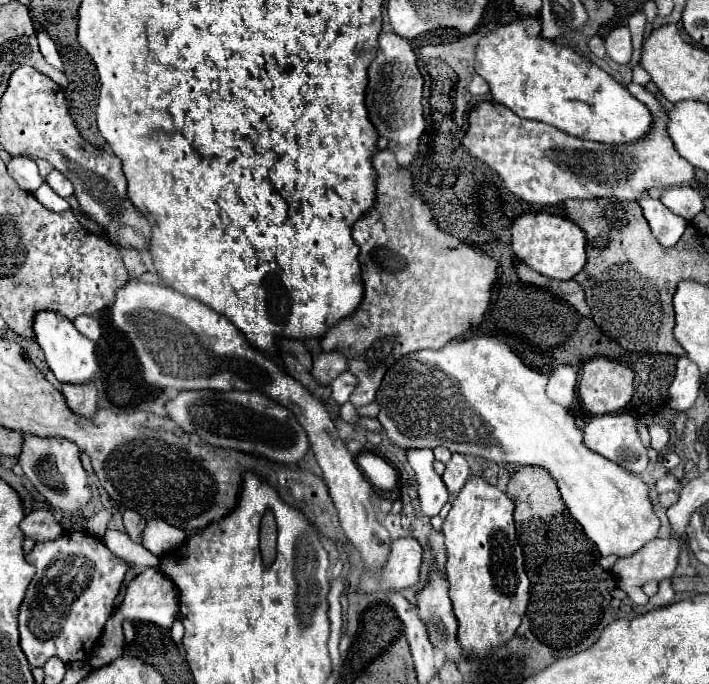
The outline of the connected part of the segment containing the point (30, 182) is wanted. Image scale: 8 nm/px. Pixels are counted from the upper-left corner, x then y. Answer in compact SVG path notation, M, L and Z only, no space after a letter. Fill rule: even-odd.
M27 156L11 158L7 162L7 172L15 180L15 184L25 192L35 192L43 184L43 178L39 176L37 164Z

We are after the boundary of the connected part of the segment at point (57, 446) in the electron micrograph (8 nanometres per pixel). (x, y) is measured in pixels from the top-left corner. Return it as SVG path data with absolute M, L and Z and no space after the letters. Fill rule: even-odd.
M23 434L19 466L23 468L29 482L47 498L47 502L53 504L55 508L61 508L63 512L77 512L91 498L87 472L83 470L81 458L79 458L79 448L71 440Z

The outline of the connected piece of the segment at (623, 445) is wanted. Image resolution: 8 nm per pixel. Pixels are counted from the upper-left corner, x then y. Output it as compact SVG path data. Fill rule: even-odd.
M603 414L603 416L593 416L585 430L583 430L583 442L589 450L605 456L607 460L613 460L617 462L619 466L623 466L625 470L633 472L633 474L641 474L647 464L649 464L649 458L647 458L647 450L643 448L641 444L641 438L639 438L639 432L637 432L637 420L629 414Z

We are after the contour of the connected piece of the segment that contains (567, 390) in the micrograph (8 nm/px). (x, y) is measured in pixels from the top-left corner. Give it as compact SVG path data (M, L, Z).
M557 364L553 368L553 374L547 384L547 396L561 404L563 408L573 408L575 404L575 384L577 384L577 372L569 364Z

